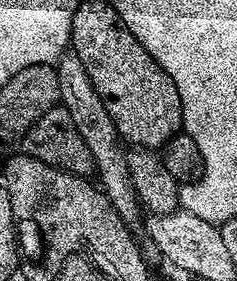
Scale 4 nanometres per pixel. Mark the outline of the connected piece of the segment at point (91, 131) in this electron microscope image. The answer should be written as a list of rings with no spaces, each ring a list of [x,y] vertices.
[[[66,52],[61,60],[56,62],[55,68],[59,75],[60,104],[64,105],[67,111],[71,111],[75,128],[79,131],[79,135],[83,135],[83,143],[87,143],[87,148],[91,150],[95,177],[101,192],[124,221],[133,223],[137,213],[139,214],[139,206],[135,187],[131,187],[131,171],[127,171],[125,158],[127,149],[121,136],[117,134],[111,115],[107,115],[107,107],[103,107],[103,99],[99,99],[91,79],[87,79],[87,71],[76,53]]]

